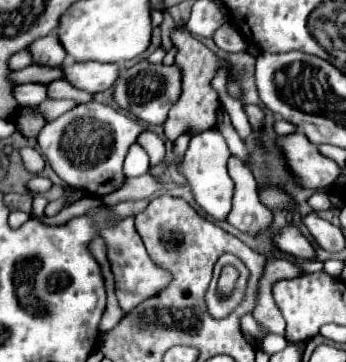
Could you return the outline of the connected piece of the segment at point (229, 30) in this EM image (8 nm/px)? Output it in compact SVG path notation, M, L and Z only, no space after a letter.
M231 21L217 29L217 33L213 35L213 41L219 49L223 49L227 53L239 53L239 51L247 49L247 41L245 41L243 33Z

